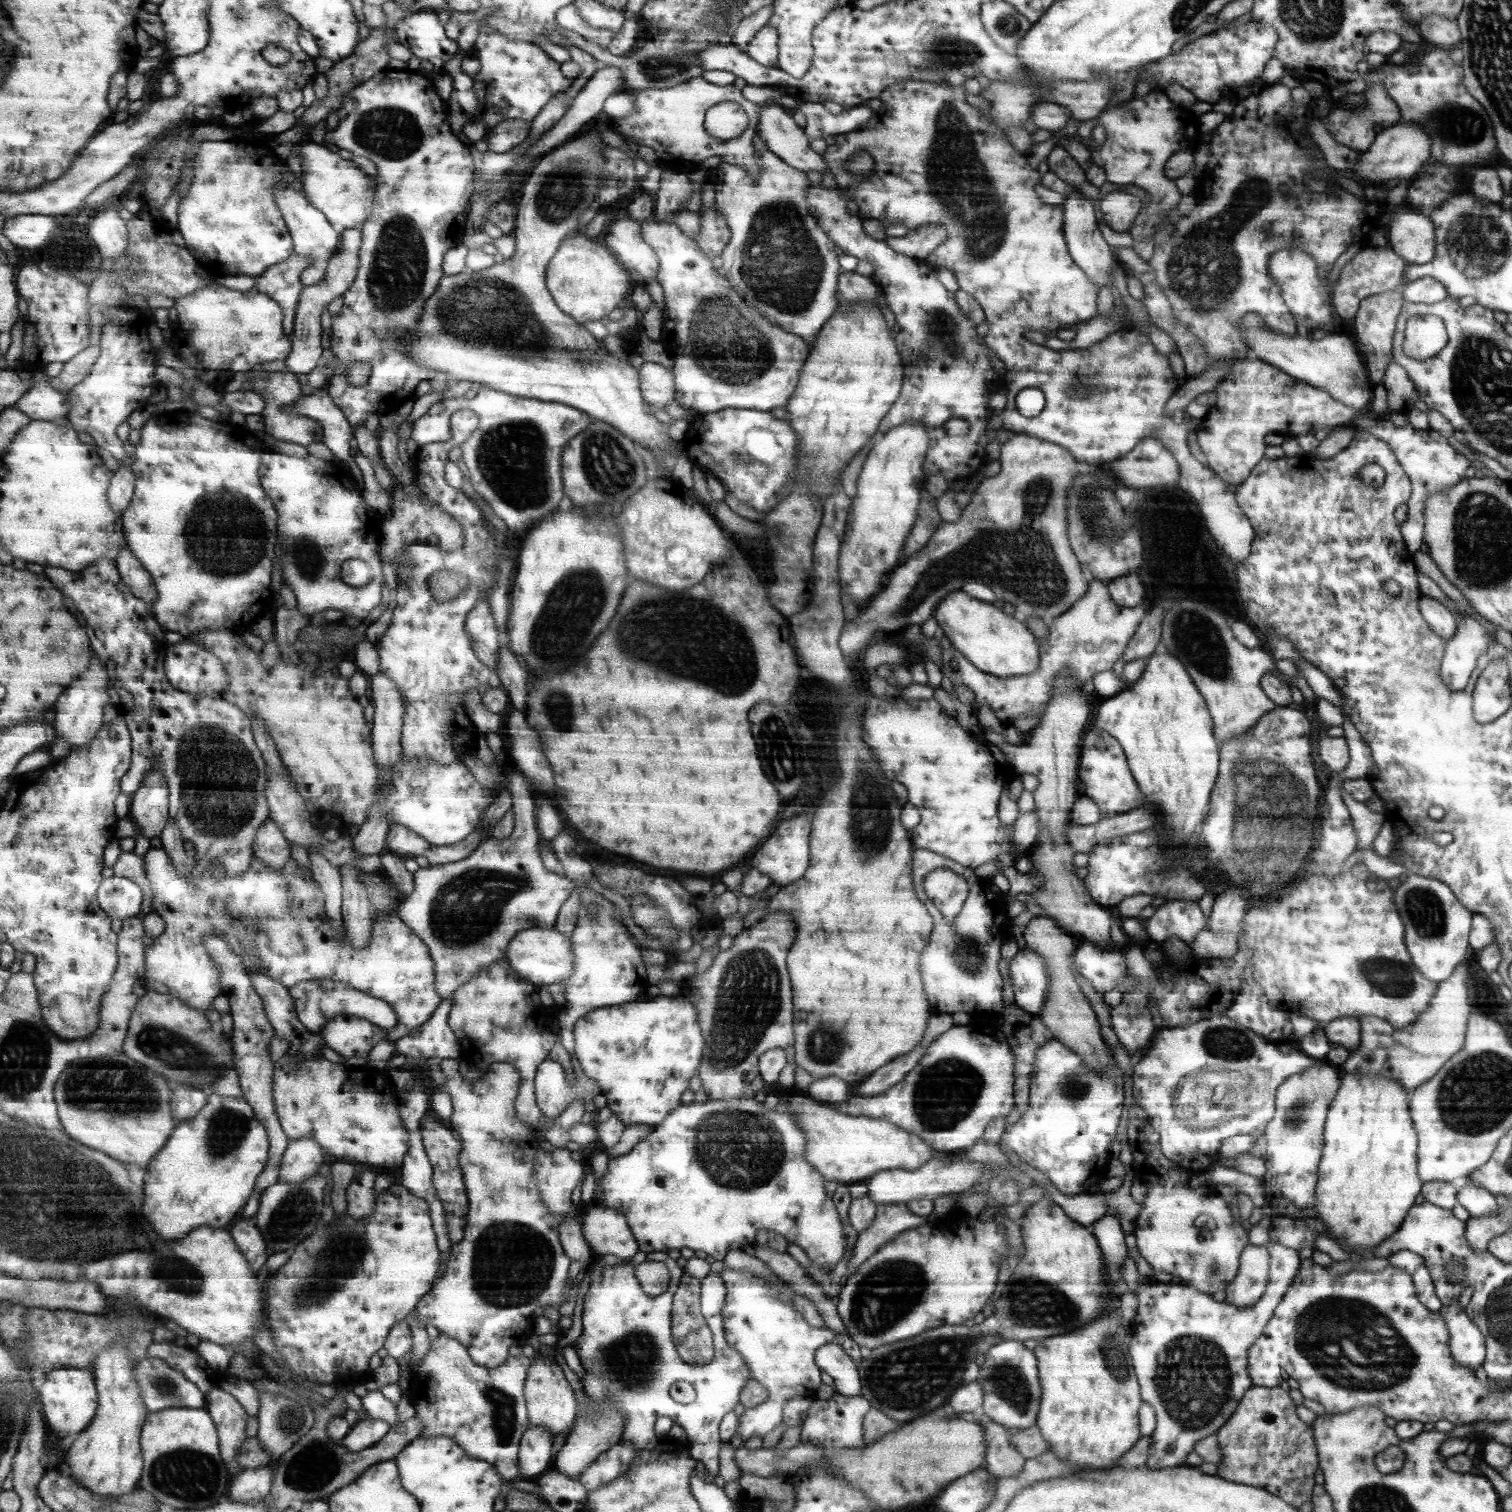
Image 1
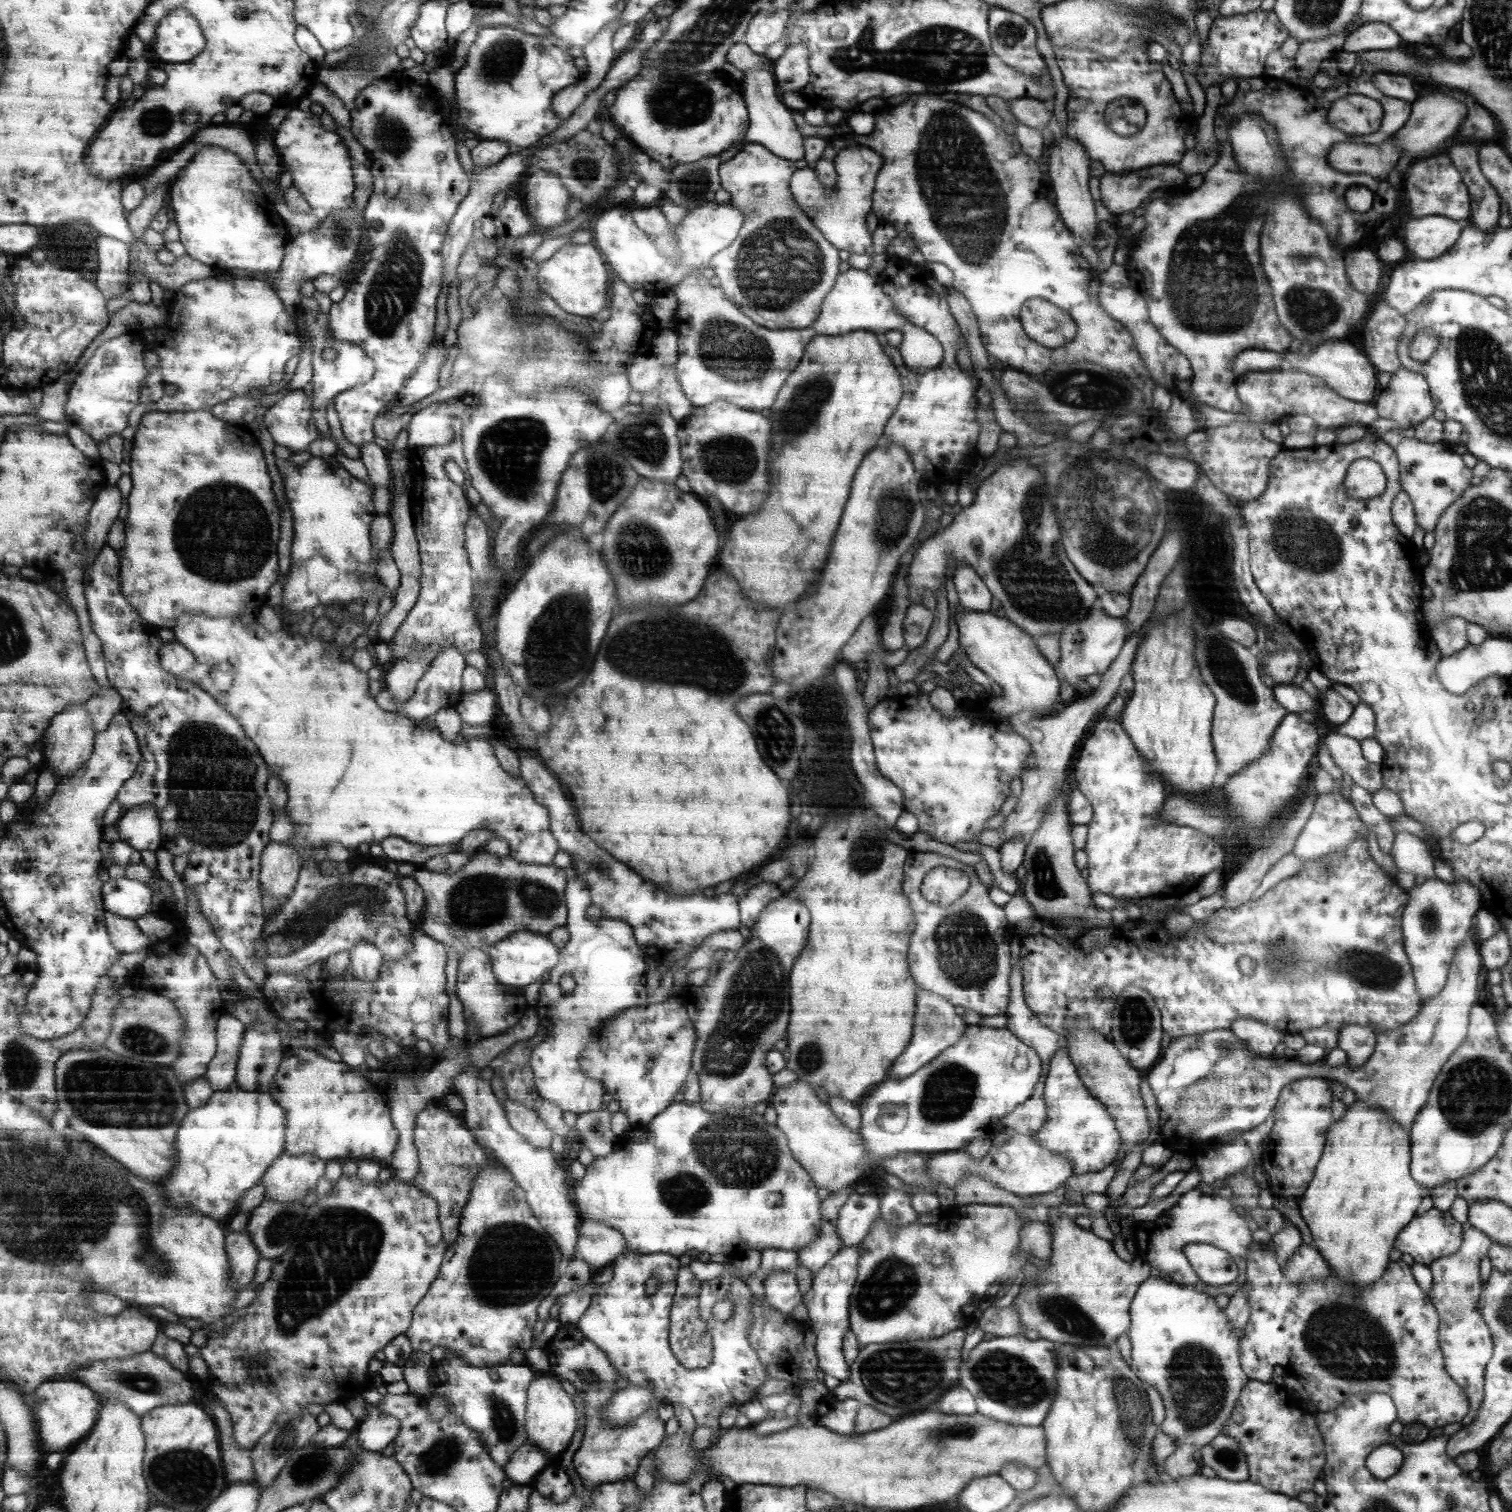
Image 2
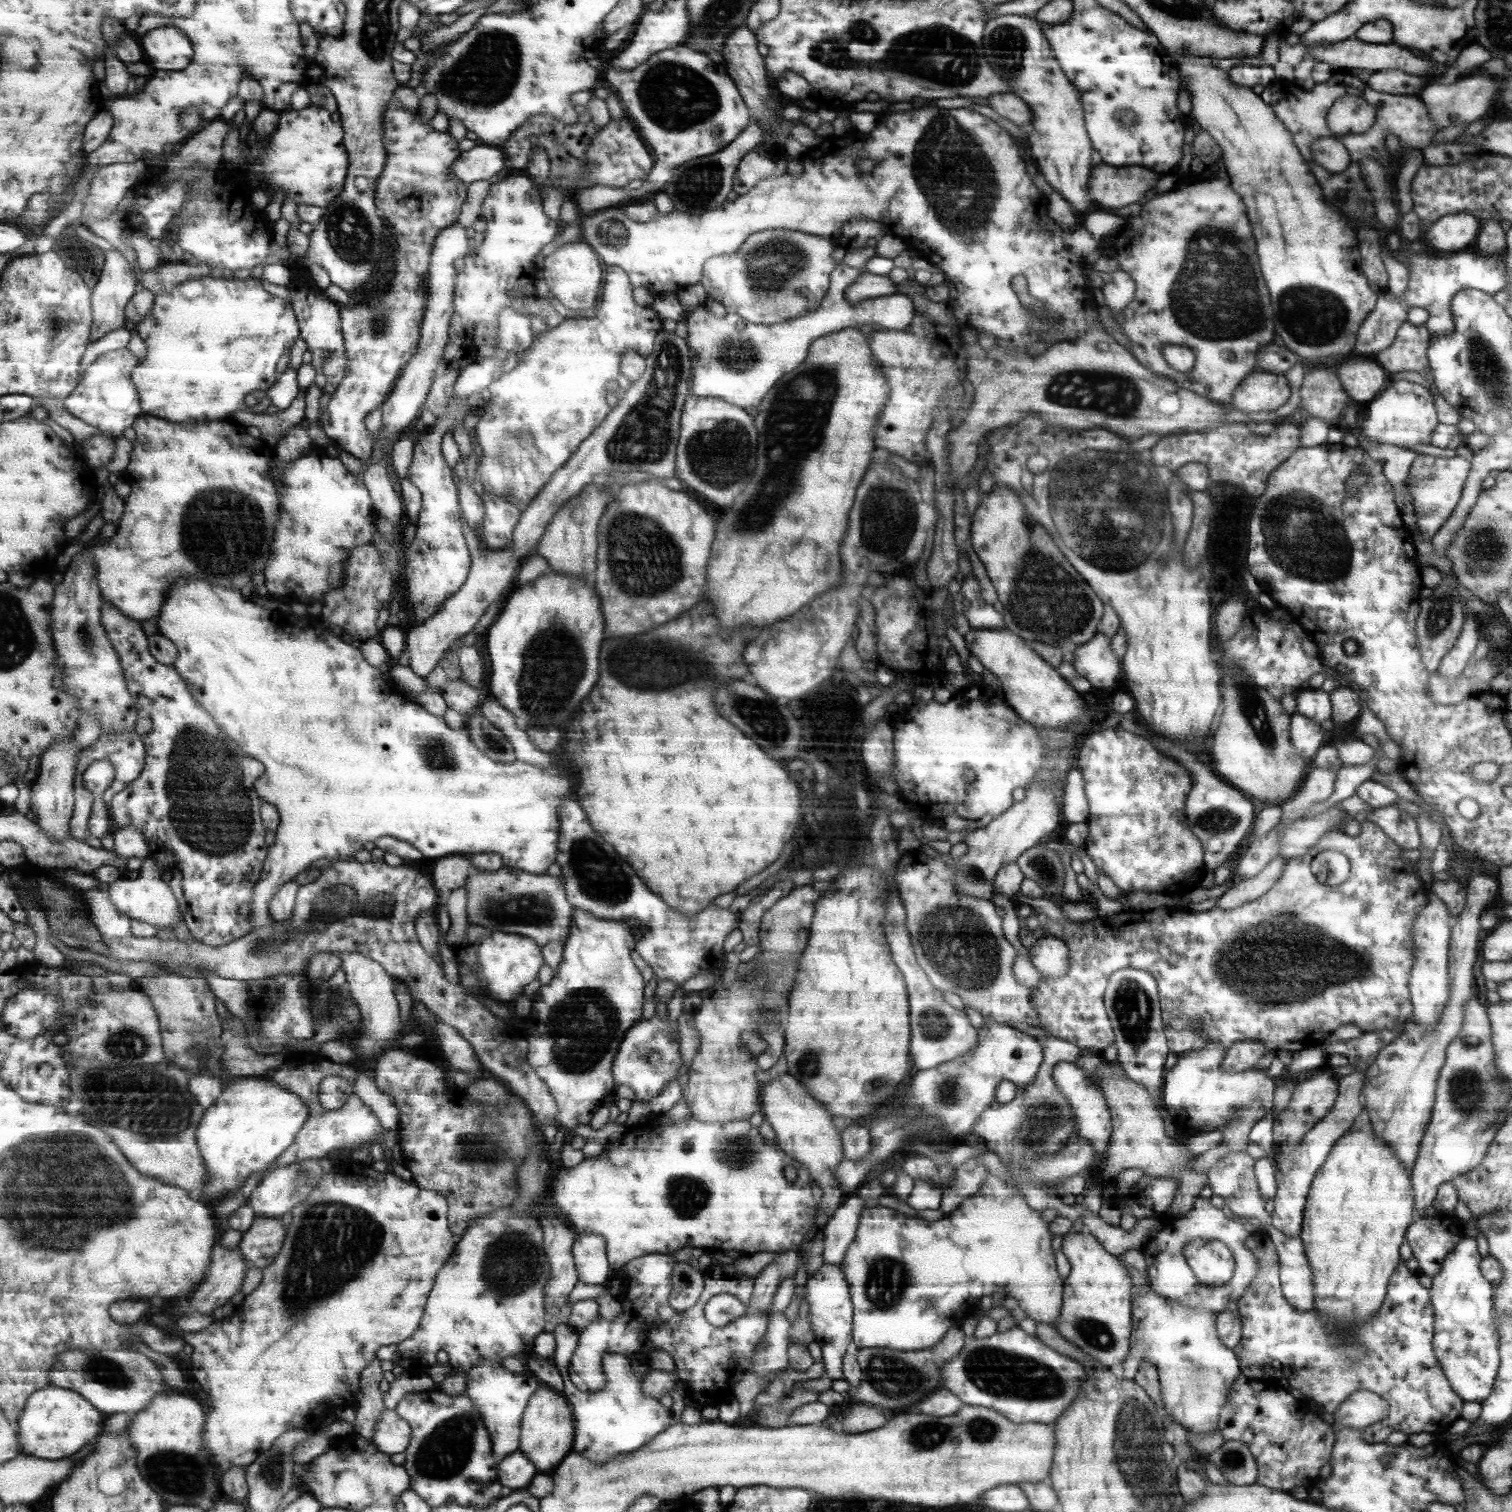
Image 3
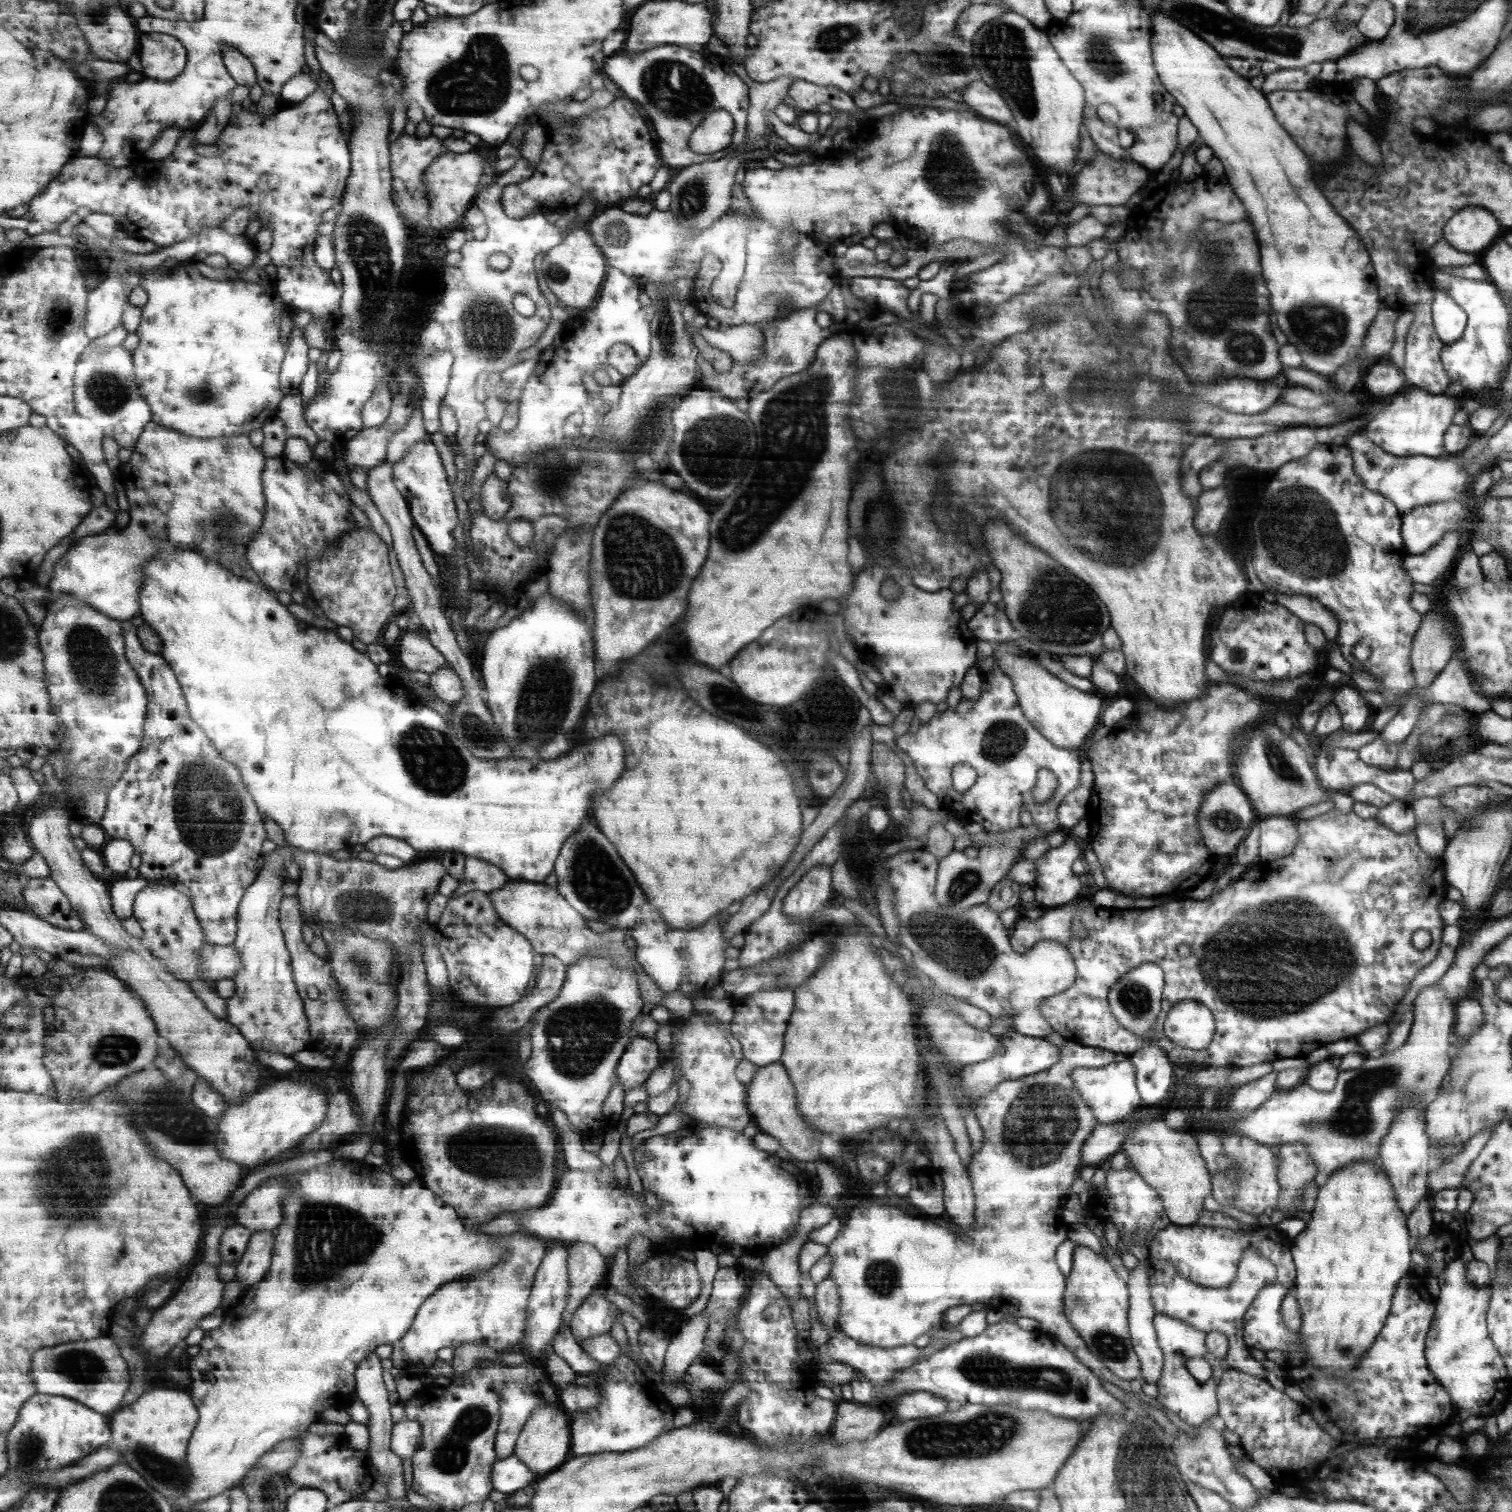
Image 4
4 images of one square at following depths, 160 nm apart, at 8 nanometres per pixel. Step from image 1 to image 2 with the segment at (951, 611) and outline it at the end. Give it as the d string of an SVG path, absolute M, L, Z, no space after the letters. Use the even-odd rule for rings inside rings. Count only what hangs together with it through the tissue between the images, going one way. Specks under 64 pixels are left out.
M957 607L956 611L952 619L957 626L958 646L969 662L1003 691L998 704L991 703L986 708L988 718L1000 720L1015 712L1033 713L1040 717L1051 715L1059 698L1060 680L1053 666L1038 651L1033 636L1009 619L999 618L990 612L973 612L961 607Z

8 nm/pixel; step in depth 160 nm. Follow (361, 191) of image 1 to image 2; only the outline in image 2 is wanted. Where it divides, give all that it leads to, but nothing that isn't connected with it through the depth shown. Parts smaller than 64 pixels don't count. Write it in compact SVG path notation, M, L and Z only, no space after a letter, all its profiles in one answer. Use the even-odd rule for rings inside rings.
M289 106L285 122L276 136L276 147L283 154L285 169L289 168L295 178L295 186L304 195L312 209L322 208L328 214L343 211L355 205L356 177L349 156L349 149L341 143L335 132L326 132L321 127L319 115Z

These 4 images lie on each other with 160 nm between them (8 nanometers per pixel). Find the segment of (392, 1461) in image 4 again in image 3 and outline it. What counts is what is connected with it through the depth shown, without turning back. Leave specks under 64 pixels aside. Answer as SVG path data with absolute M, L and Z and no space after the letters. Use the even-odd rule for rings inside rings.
M376 1358L362 1372L361 1392L358 1395L356 1422L353 1424L353 1432L358 1438L367 1439L374 1444L376 1424L382 1410L385 1410L384 1389L379 1382L383 1380L381 1360Z

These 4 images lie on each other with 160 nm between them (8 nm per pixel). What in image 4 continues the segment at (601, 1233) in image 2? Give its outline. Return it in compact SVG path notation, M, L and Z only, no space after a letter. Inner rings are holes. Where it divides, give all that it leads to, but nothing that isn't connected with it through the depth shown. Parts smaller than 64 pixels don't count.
M576 1242L569 1244L569 1276L572 1282L564 1324L570 1326L570 1320L579 1306L602 1284L606 1284L609 1262L601 1251L591 1243Z

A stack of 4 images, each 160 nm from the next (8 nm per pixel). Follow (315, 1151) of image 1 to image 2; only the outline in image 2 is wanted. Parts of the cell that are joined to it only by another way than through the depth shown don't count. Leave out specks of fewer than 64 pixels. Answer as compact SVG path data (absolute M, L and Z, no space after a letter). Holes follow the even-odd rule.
M284 1152L261 1180L267 1187L266 1199L281 1202L313 1199L314 1188L327 1172L327 1164L313 1153L291 1156Z

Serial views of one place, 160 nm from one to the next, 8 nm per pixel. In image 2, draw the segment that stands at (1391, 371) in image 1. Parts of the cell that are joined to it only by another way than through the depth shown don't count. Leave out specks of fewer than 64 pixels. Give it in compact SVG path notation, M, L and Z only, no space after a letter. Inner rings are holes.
M1403 368L1389 375L1386 388L1373 402L1381 418L1412 428L1417 422L1432 416L1435 408L1424 375Z

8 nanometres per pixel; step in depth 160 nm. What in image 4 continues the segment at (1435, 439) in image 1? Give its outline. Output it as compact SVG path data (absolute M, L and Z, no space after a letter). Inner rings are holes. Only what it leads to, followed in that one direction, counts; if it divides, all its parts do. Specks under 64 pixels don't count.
M1455 499L1416 506L1408 513L1402 513L1400 515L1400 534L1403 536L1405 551L1408 552L1408 555L1423 554L1441 538L1443 533L1457 527L1461 528L1461 526L1468 528L1469 525L1466 522L1468 514L1469 512L1462 502Z

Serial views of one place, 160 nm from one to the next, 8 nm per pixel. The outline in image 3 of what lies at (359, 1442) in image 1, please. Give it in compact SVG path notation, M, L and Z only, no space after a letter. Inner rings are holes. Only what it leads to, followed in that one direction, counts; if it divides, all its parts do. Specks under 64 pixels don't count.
M385 1409L376 1424L374 1445L388 1455L405 1453L412 1434L413 1428L396 1409Z

